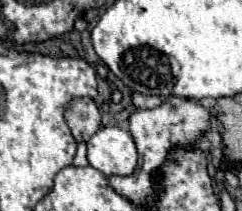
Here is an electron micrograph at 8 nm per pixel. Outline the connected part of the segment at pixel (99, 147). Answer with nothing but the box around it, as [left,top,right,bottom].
[87,125,137,175]

